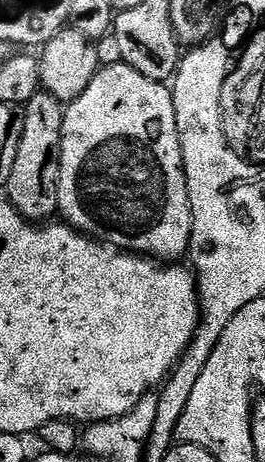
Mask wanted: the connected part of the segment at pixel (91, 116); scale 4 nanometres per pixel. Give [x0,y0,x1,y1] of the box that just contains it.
[57,64,193,264]

